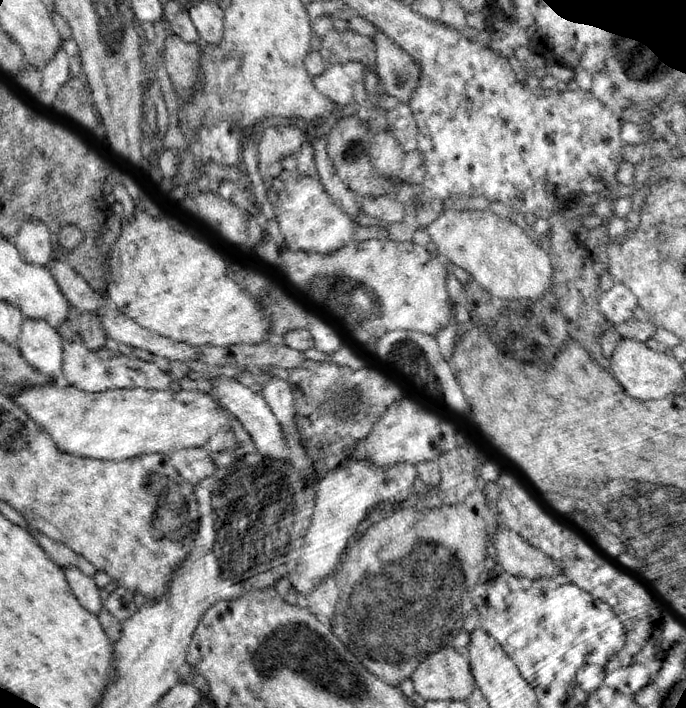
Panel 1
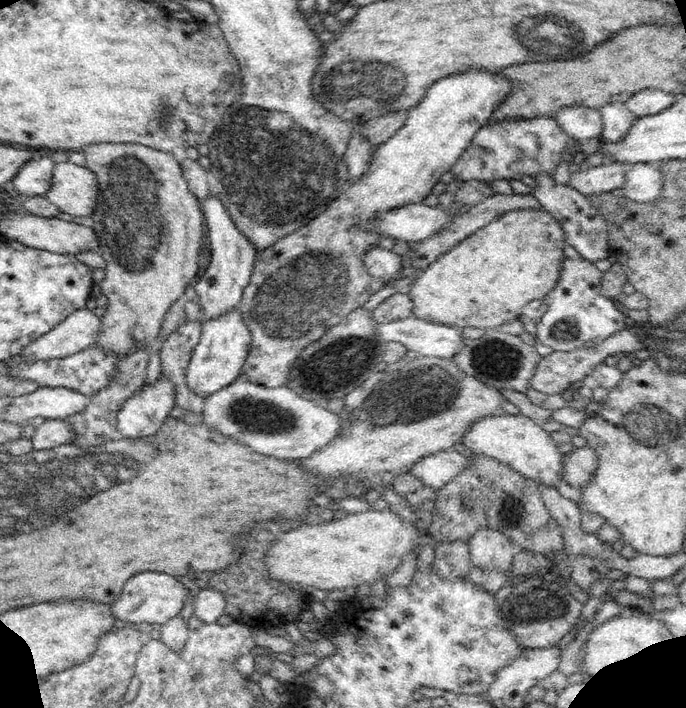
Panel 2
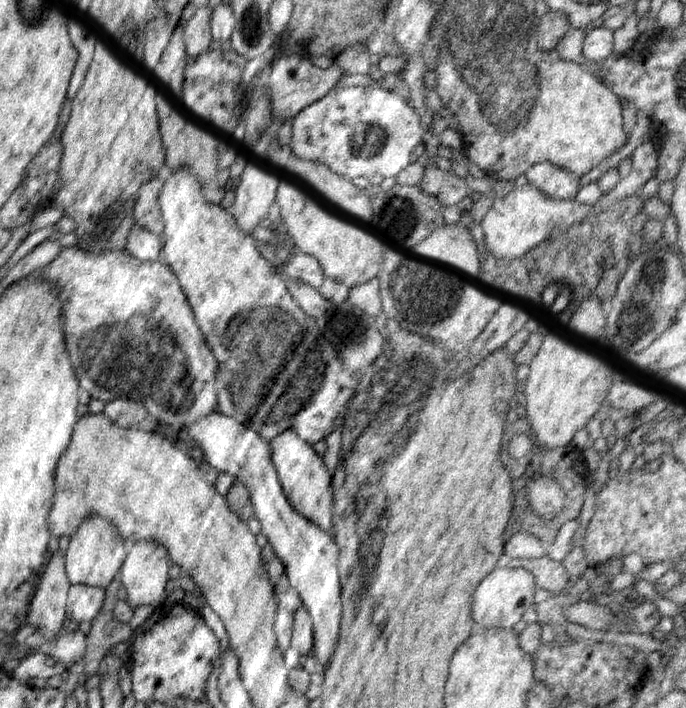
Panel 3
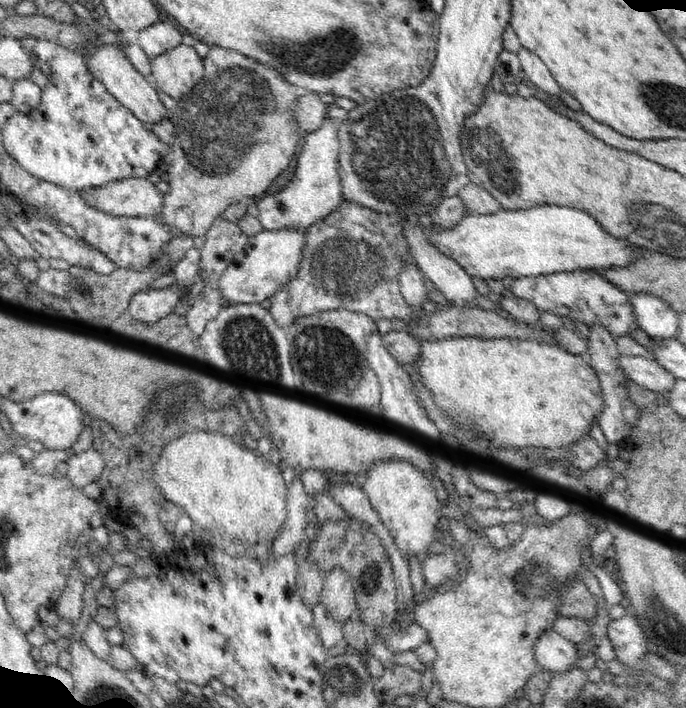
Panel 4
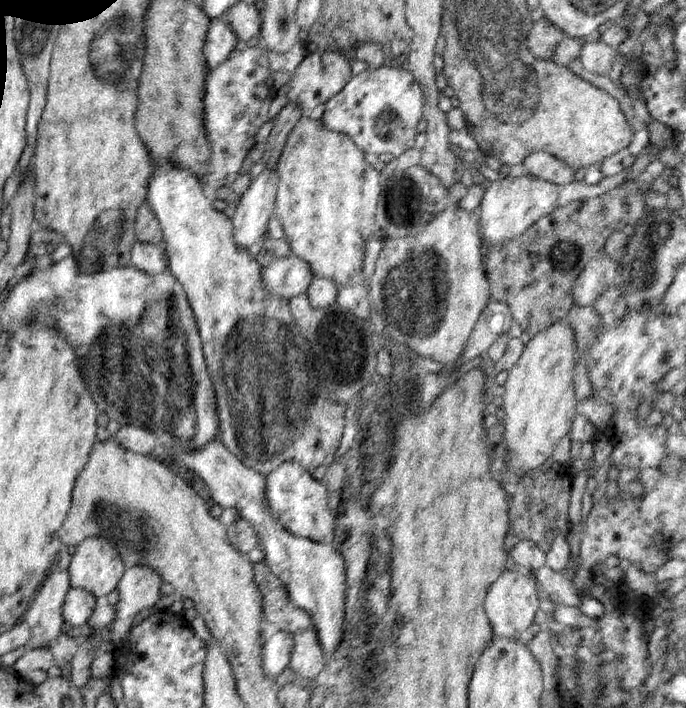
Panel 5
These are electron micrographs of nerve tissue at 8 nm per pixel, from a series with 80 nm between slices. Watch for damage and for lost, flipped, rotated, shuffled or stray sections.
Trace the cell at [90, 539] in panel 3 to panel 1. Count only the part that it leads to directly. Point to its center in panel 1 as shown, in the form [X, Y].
[445, 675]

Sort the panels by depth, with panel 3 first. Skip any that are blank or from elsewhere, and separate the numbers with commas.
3, 5, 2, 4, 1

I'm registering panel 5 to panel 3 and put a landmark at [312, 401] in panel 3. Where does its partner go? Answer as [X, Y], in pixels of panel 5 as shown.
[311, 432]

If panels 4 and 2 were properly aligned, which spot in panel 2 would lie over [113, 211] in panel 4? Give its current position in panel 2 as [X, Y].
[67, 352]

